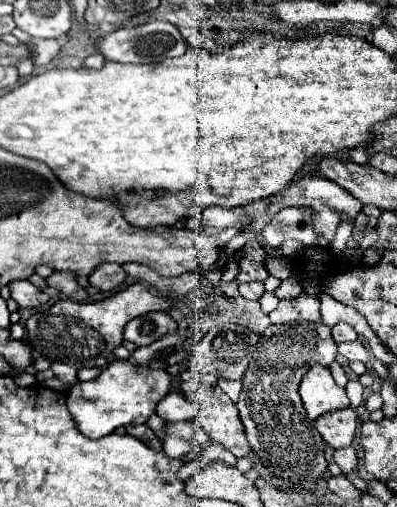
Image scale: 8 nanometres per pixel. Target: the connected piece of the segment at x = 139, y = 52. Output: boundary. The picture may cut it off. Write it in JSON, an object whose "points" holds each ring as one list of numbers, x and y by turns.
{"points":[[152,21,144,23,140,27,126,27,110,33,108,37,100,39,100,53,108,61,118,61,118,63,158,63,166,57,178,57,188,49,186,39,178,31,176,25,166,23,166,21]]}

